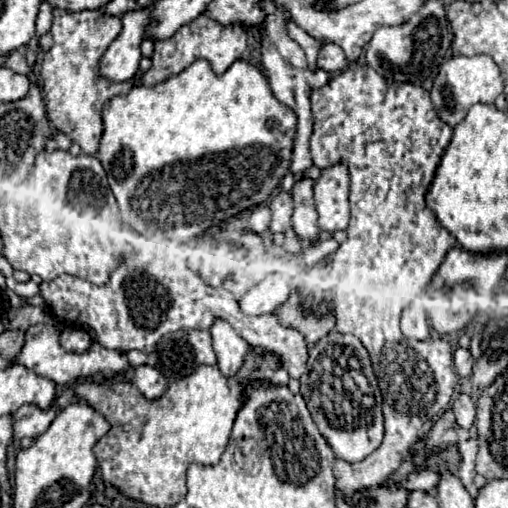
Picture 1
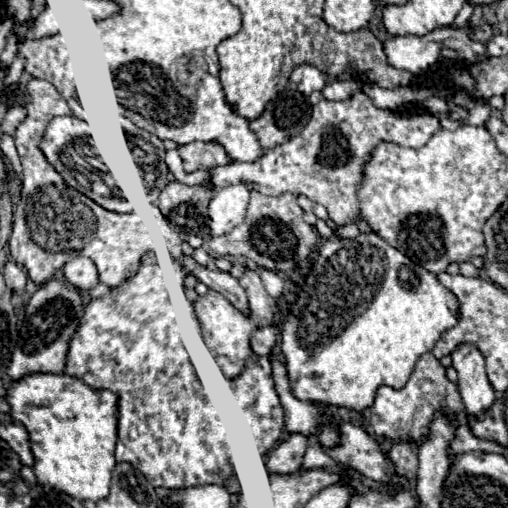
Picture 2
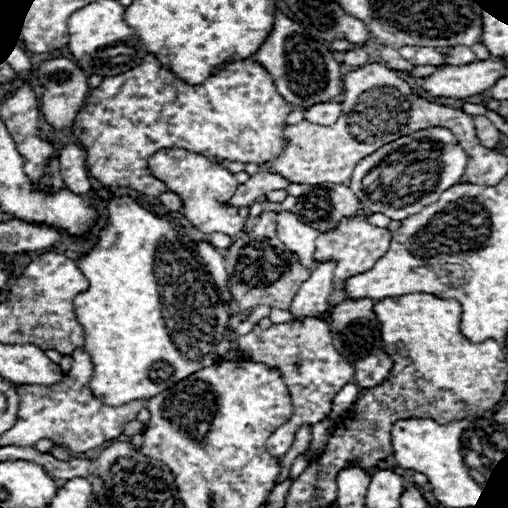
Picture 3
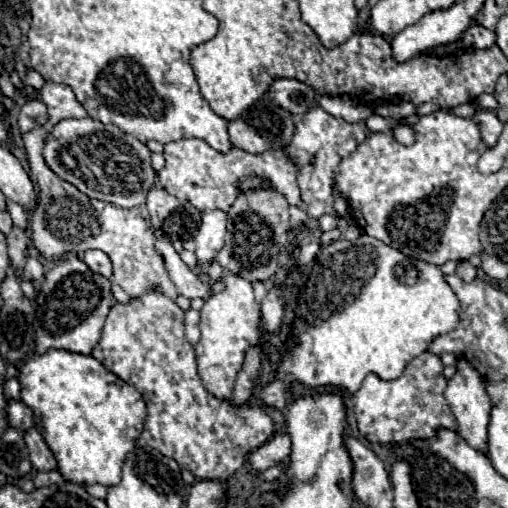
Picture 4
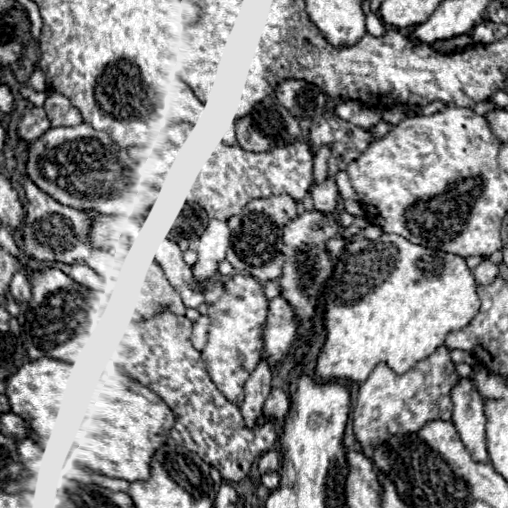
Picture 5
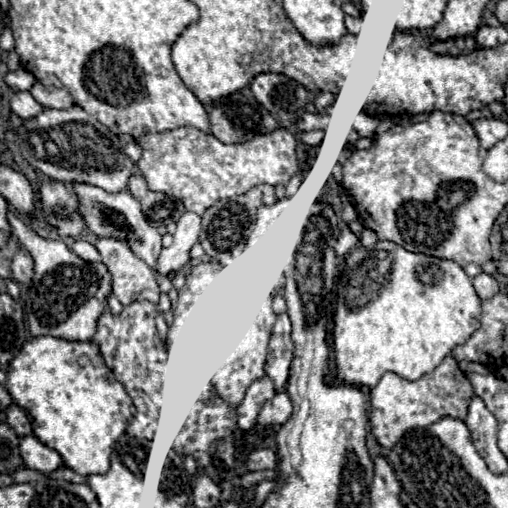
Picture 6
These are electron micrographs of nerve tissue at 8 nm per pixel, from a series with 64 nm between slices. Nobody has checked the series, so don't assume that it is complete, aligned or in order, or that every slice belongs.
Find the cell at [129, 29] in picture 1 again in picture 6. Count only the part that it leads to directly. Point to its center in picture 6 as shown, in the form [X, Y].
[482, 423]

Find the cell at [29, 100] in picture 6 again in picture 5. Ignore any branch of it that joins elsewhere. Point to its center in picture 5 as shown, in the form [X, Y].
[33, 126]

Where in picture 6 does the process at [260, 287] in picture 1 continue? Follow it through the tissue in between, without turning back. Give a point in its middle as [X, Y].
[189, 229]

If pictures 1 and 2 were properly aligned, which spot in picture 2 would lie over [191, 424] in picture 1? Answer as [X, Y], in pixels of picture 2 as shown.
[256, 63]

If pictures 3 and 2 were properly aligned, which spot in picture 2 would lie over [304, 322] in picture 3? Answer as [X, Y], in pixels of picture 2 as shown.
[292, 167]

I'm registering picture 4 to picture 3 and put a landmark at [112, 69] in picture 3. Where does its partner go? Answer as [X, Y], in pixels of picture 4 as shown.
[168, 471]

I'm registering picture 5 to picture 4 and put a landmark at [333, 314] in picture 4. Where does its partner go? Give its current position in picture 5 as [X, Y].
[353, 307]

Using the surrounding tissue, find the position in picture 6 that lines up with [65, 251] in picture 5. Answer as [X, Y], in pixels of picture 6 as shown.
[70, 230]

